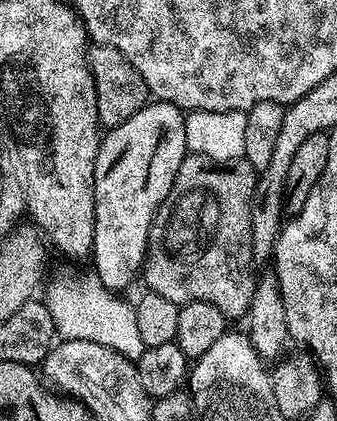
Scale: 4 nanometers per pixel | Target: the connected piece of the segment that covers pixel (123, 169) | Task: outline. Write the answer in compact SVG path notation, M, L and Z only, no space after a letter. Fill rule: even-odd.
M157 99L151 100L147 105L144 106L140 111L136 111L136 115L132 115L132 119L126 120L125 123L120 123L116 126L115 129L106 129L104 136L98 142L98 154L96 155L96 171L94 172L94 248L92 250L92 262L94 261L93 268L96 270L98 277L104 283L106 287L111 289L111 291L126 291L122 289L126 289L130 284L133 283L134 277L136 281L136 274L141 270L142 263L146 259L146 240L148 239L148 235L150 234L150 224L154 221L154 216L156 215L156 211L160 207L160 203L163 199L168 195L168 191L172 191L172 183L176 179L176 171L180 171L180 163L187 157L188 150L186 148L186 140L184 139L184 123L186 122L186 113L180 107L176 107L172 103L168 103L167 101L159 101Z

